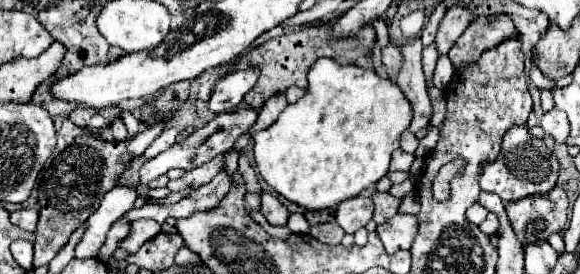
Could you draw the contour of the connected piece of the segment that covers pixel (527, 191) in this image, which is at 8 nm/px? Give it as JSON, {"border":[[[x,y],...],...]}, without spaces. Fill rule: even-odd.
{"border":[[[513,126],[503,136],[499,158],[483,168],[479,184],[481,190],[497,194],[503,202],[513,202],[535,194],[547,194],[557,182],[557,172],[559,172],[559,162],[547,150],[547,146],[541,140],[533,138],[527,132],[527,126]]]}

